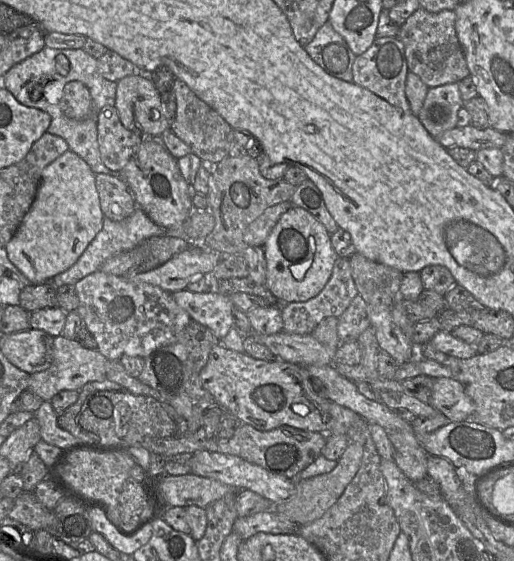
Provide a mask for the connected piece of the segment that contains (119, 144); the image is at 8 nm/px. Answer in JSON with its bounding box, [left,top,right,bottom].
[97,106,144,172]

